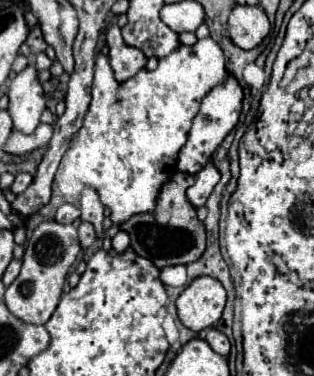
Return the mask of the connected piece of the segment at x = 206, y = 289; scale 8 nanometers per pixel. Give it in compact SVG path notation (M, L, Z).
M198 276L178 296L176 310L186 328L200 332L204 328L212 328L220 320L224 304L226 290L220 282L216 282L216 278Z

